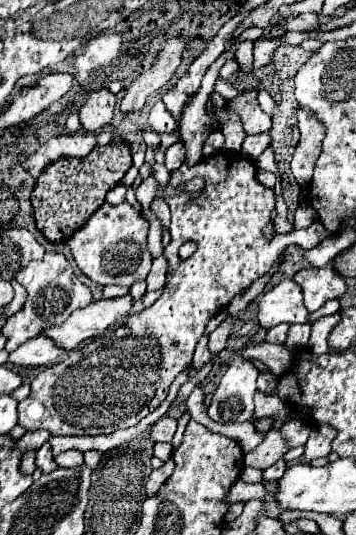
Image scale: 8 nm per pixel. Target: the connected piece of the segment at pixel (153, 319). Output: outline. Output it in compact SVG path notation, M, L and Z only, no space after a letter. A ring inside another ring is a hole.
M216 153L208 161L198 163L196 167L188 167L186 163L172 173L168 189L166 203L172 211L172 225L170 225L170 245L164 249L164 257L168 259L168 283L164 287L162 297L148 309L140 311L138 315L126 317L126 321L108 333L106 337L98 337L88 341L84 347L78 347L70 351L64 361L46 367L34 381L32 381L32 393L20 401L18 405L18 425L22 425L26 431L36 429L48 429L50 433L58 435L108 435L118 429L134 427L140 419L144 419L148 413L152 413L168 395L170 383L176 379L178 373L182 373L192 355L198 339L204 335L208 319L212 319L222 307L228 307L228 303L248 289L258 277L268 273L270 265L278 259L278 255L290 245L296 243L304 251L316 247L326 237L330 237L330 231L324 229L320 221L314 221L310 229L294 231L290 235L280 235L272 241L266 241L262 237L262 229L272 223L270 213L274 211L274 191L260 185L256 181L256 165L242 157L240 153ZM202 177L206 181L202 191L196 193L176 193L176 187L194 179ZM184 241L196 241L198 249L196 253L182 261L178 257L178 249Z

